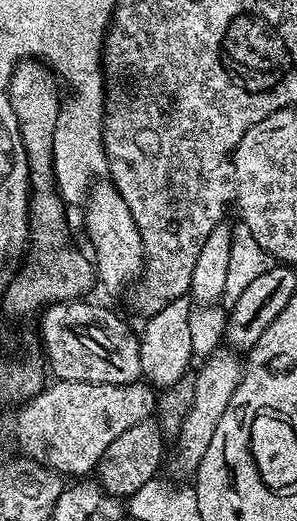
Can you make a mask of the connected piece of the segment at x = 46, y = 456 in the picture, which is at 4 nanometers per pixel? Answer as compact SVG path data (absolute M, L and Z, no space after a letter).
M56 380L17 409L20 411L16 414L16 438L33 463L61 476L88 476L99 467L102 452L126 428L153 417L157 397L157 391L144 380L124 386Z

